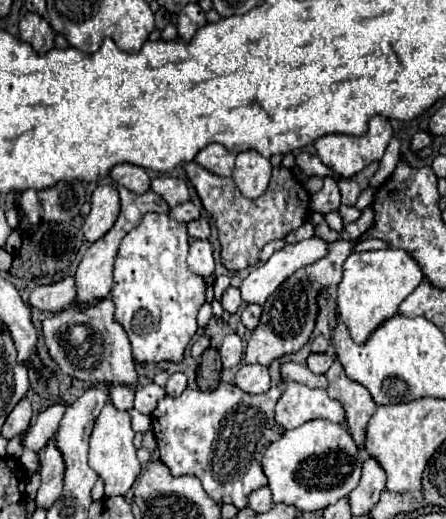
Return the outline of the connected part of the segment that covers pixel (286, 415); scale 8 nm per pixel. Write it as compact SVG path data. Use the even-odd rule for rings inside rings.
M286 384L282 398L276 404L276 422L290 430L316 418L326 418L338 424L346 422L342 404L330 400L326 390L308 388L304 384Z

